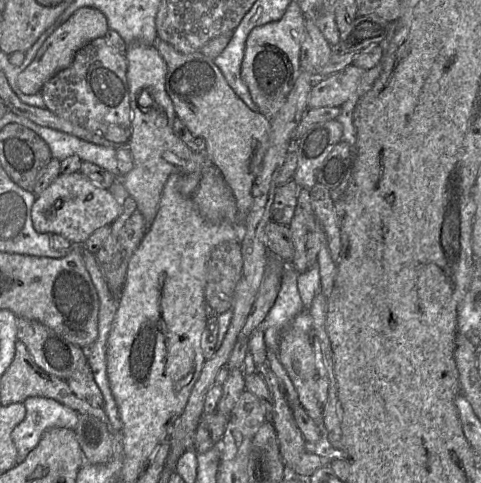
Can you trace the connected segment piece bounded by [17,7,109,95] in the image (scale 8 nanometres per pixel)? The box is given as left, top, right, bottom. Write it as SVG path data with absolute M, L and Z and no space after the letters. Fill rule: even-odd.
M82 7L57 27L37 51L33 61L18 75L19 89L28 95L40 93L43 85L72 63L76 53L96 38L105 37L109 30L105 15L96 8Z

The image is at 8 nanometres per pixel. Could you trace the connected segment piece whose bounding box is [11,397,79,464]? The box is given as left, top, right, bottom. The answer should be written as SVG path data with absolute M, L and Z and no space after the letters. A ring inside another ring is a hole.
M28 397L22 403L26 408L26 416L11 433L17 448L17 464L22 462L29 452L37 446L45 431L57 427L75 429L79 419L79 414L76 411L51 398Z

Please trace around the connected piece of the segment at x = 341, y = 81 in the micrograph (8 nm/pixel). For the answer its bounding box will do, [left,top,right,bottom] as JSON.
[308,64,365,108]

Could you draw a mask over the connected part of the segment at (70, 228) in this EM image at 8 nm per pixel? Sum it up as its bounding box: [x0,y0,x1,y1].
[31,172,122,246]

